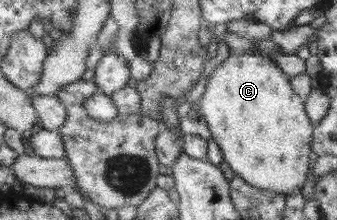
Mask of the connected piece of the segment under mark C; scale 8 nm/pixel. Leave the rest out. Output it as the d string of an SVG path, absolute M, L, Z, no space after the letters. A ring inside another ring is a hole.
M254 52L246 55L230 54L216 67L207 69L207 75L209 80L205 92L197 103L210 138L217 144L228 168L248 185L283 196L305 190L309 175L308 155L313 125L304 111L303 100L291 89L290 78L277 67L272 58Z

